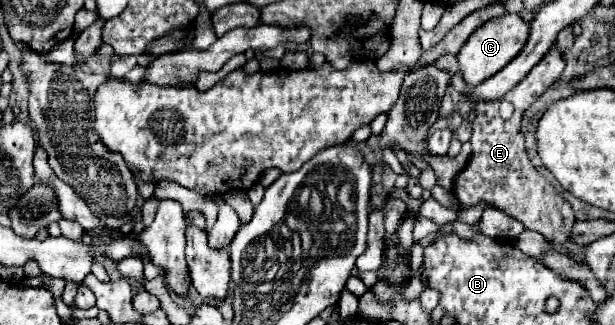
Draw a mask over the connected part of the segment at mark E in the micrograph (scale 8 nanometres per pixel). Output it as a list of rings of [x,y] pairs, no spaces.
[[[554,44],[544,54],[544,58],[528,72],[528,76],[520,84],[516,84],[512,92],[508,92],[508,96],[502,96],[500,100],[496,100],[496,104],[480,104],[480,108],[474,110],[476,120],[472,124],[474,128],[470,138],[474,152],[468,166],[454,180],[454,194],[464,206],[472,206],[484,200],[486,204],[504,210],[512,218],[520,220],[524,228],[536,230],[544,234],[546,240],[558,242],[564,248],[568,248],[570,258],[582,260],[586,246],[576,244],[570,238],[572,226],[576,222],[574,212],[570,204],[564,202],[564,198],[534,170],[524,150],[524,138],[520,136],[520,122],[524,110],[530,108],[530,104],[562,76],[564,66],[566,66],[564,54]]]

